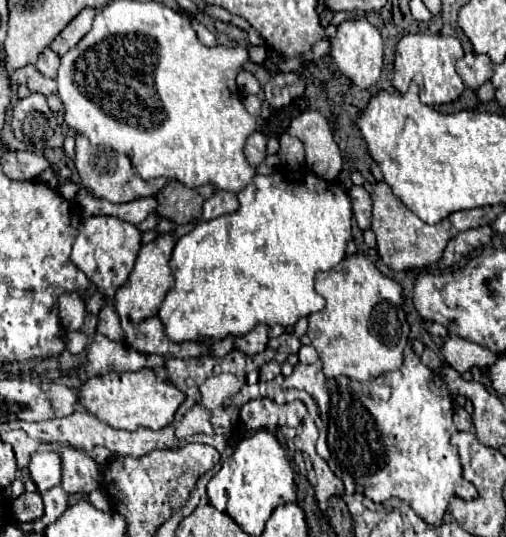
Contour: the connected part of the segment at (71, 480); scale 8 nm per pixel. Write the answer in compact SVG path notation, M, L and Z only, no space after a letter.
M52 445L52 449L58 451L62 457L62 489L66 493L88 495L90 491L100 487L102 471L92 457L74 447Z

